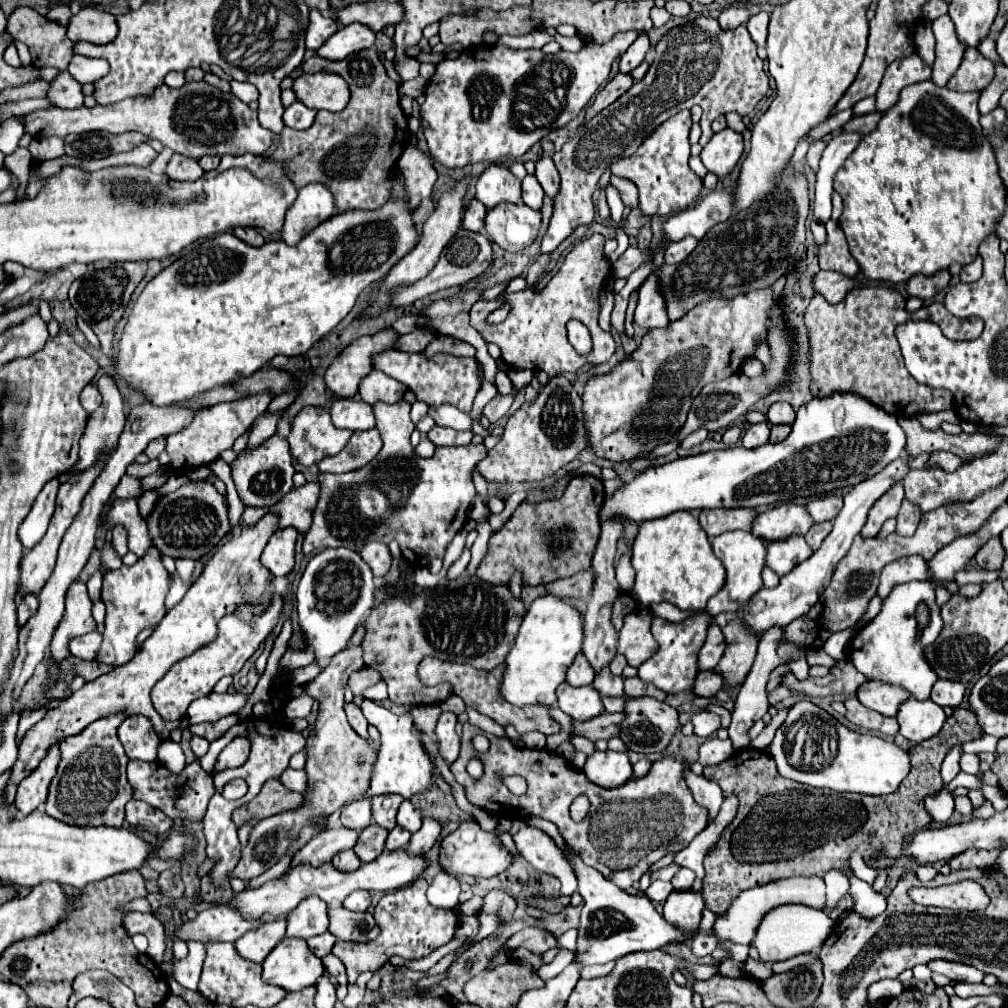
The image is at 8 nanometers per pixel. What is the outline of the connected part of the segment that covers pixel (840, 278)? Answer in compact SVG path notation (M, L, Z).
M820 271L814 277L814 291L822 293L826 301L832 305L840 303L846 299L846 295L858 287L858 281L854 277L846 277L838 271Z

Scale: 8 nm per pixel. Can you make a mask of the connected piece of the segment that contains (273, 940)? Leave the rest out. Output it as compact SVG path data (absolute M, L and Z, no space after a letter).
M274 919L270 923L260 925L258 929L248 931L240 939L236 939L236 949L244 959L252 959L254 963L262 963L266 955L284 939L286 935L286 919Z

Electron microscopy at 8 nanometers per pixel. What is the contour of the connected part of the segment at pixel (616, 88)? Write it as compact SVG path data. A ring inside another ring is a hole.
M618 73L598 95L596 95L596 99L594 99L594 103L586 109L586 117L584 117L584 121L582 121L582 125L584 123L588 123L594 115L598 115L602 109L606 109L606 107L610 107L624 91L628 91L630 87L632 87L632 83L634 81L630 81L630 75L622 75L622 73Z

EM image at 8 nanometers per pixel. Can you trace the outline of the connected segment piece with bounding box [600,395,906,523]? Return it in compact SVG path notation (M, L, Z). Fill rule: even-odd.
M858 395L812 399L800 407L792 433L782 443L766 443L756 449L730 447L650 467L604 499L600 519L644 523L674 511L760 507L796 497L820 497L832 489L852 487L876 475L904 453L904 445L906 435L896 415L874 407L874 403L858 399Z

